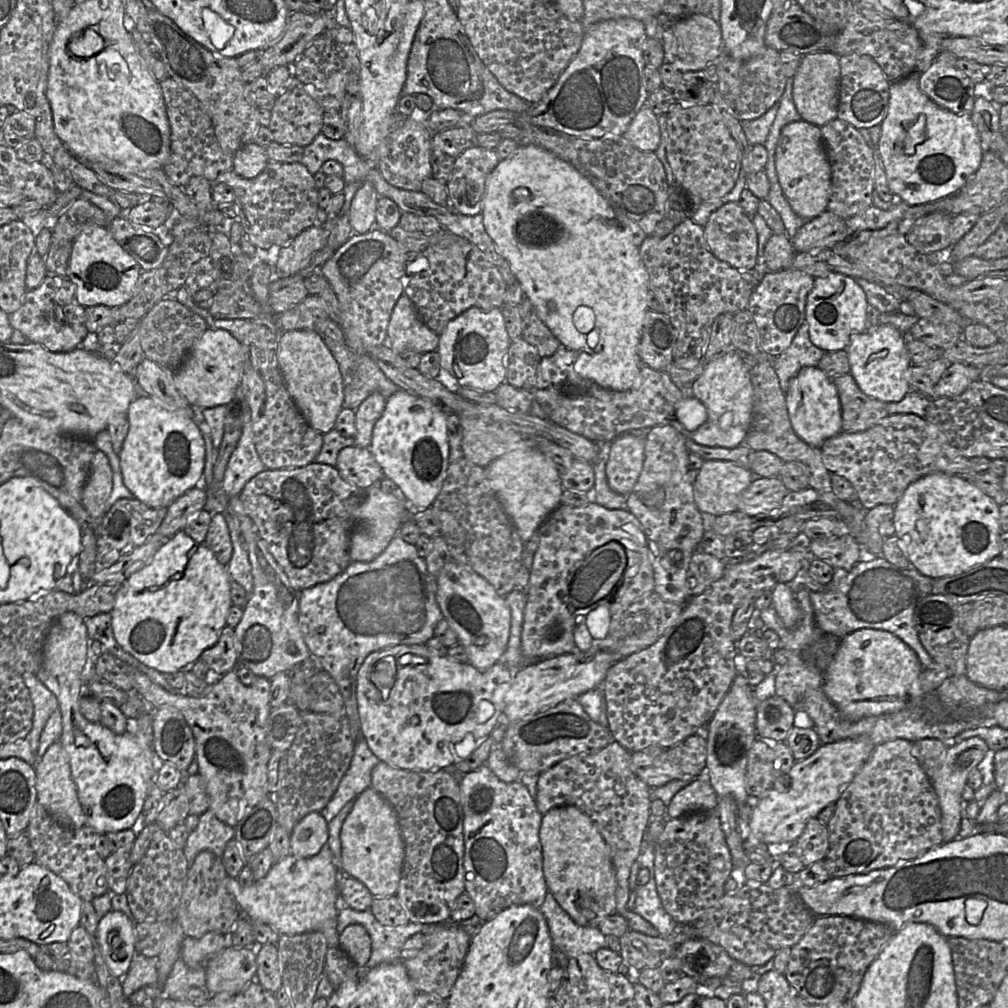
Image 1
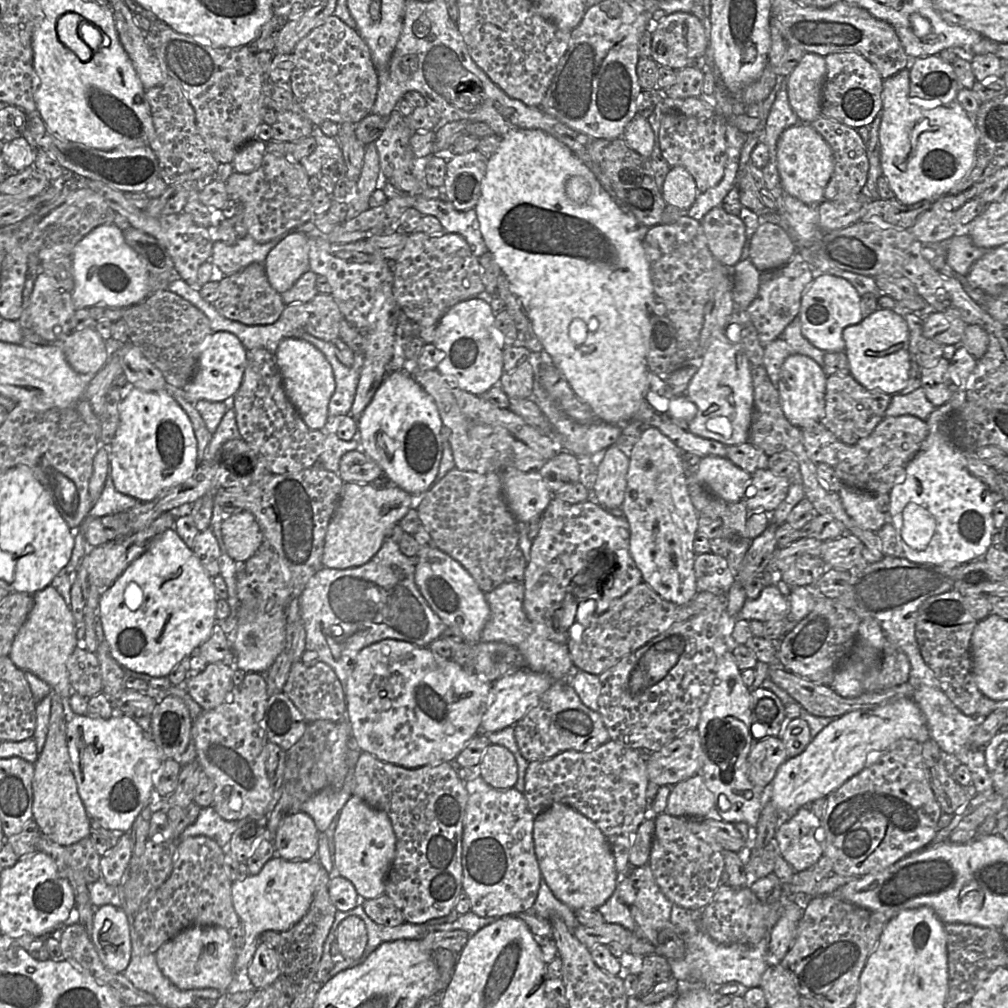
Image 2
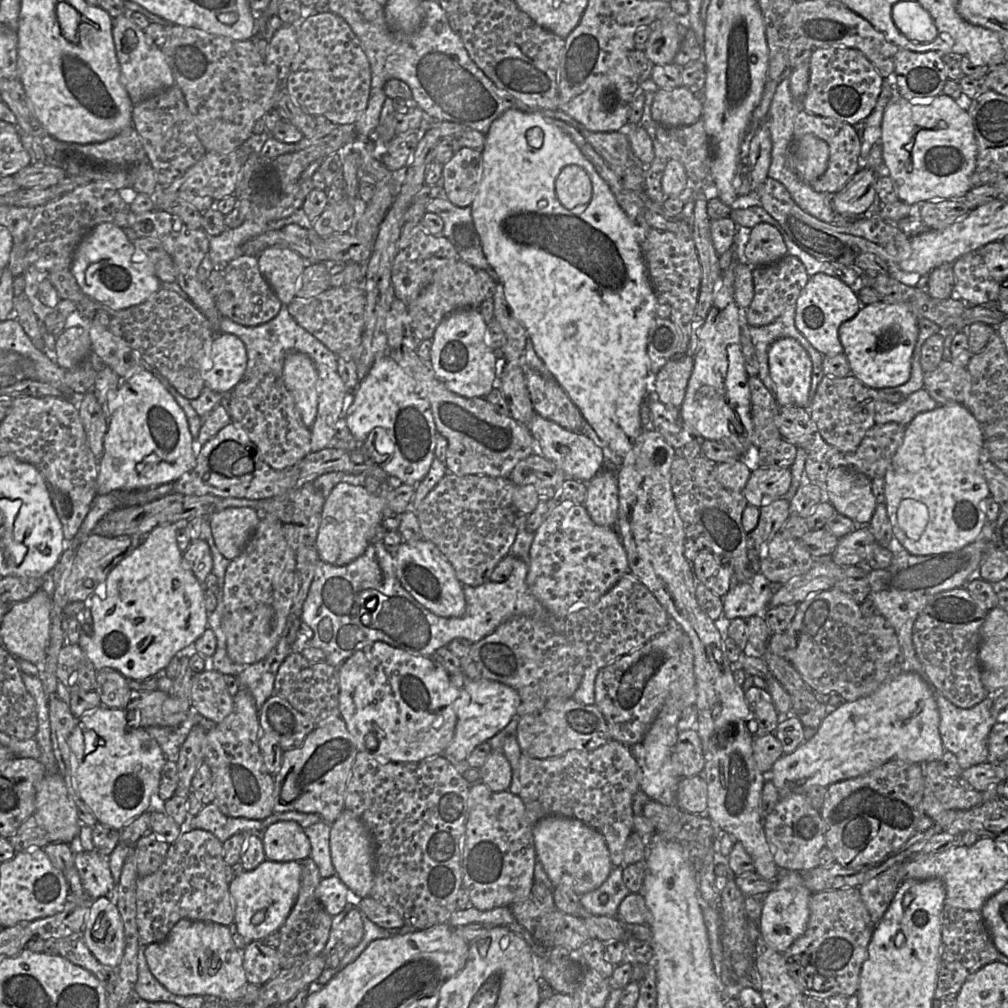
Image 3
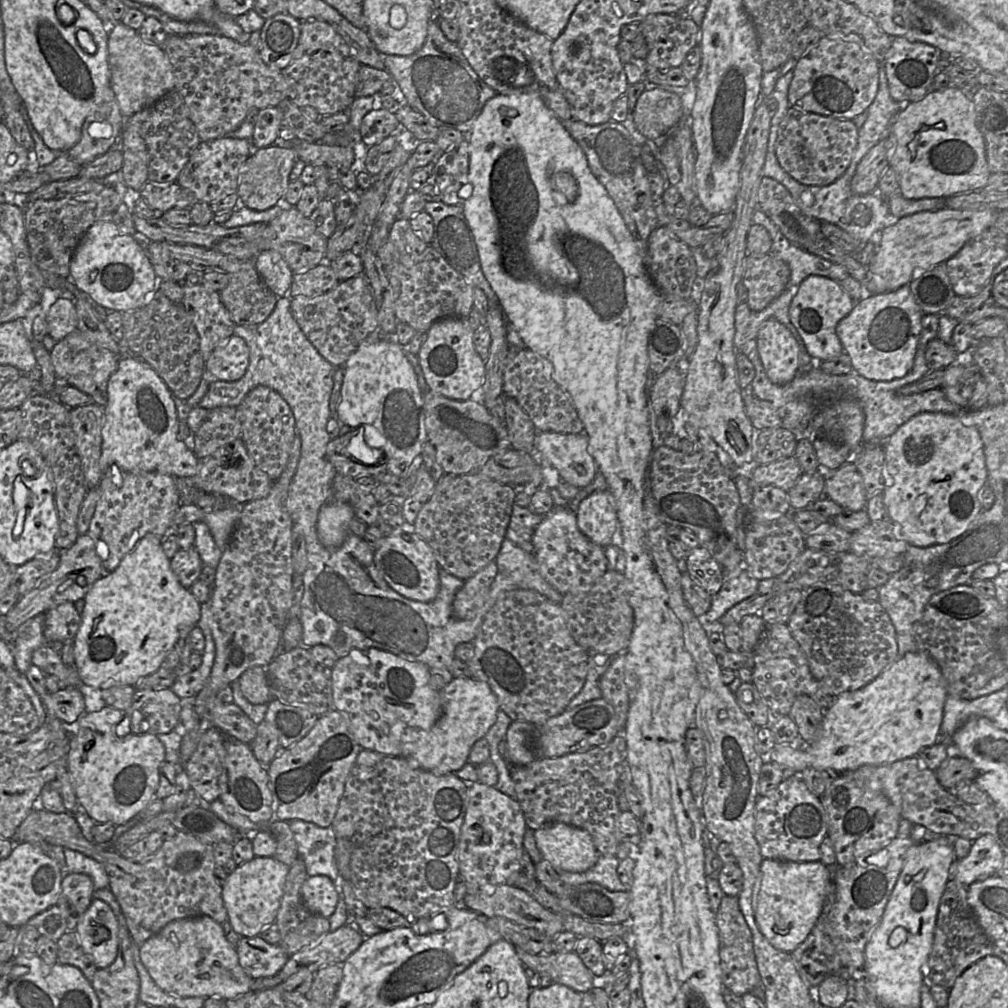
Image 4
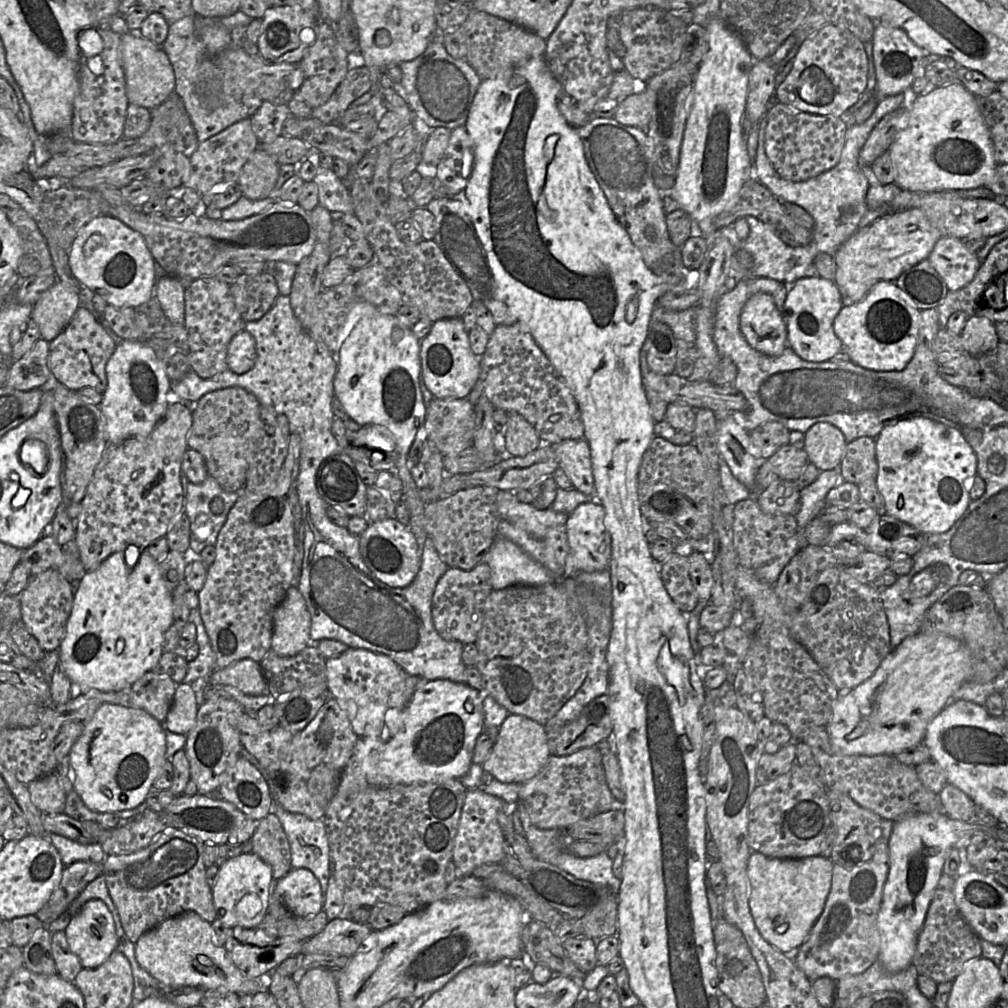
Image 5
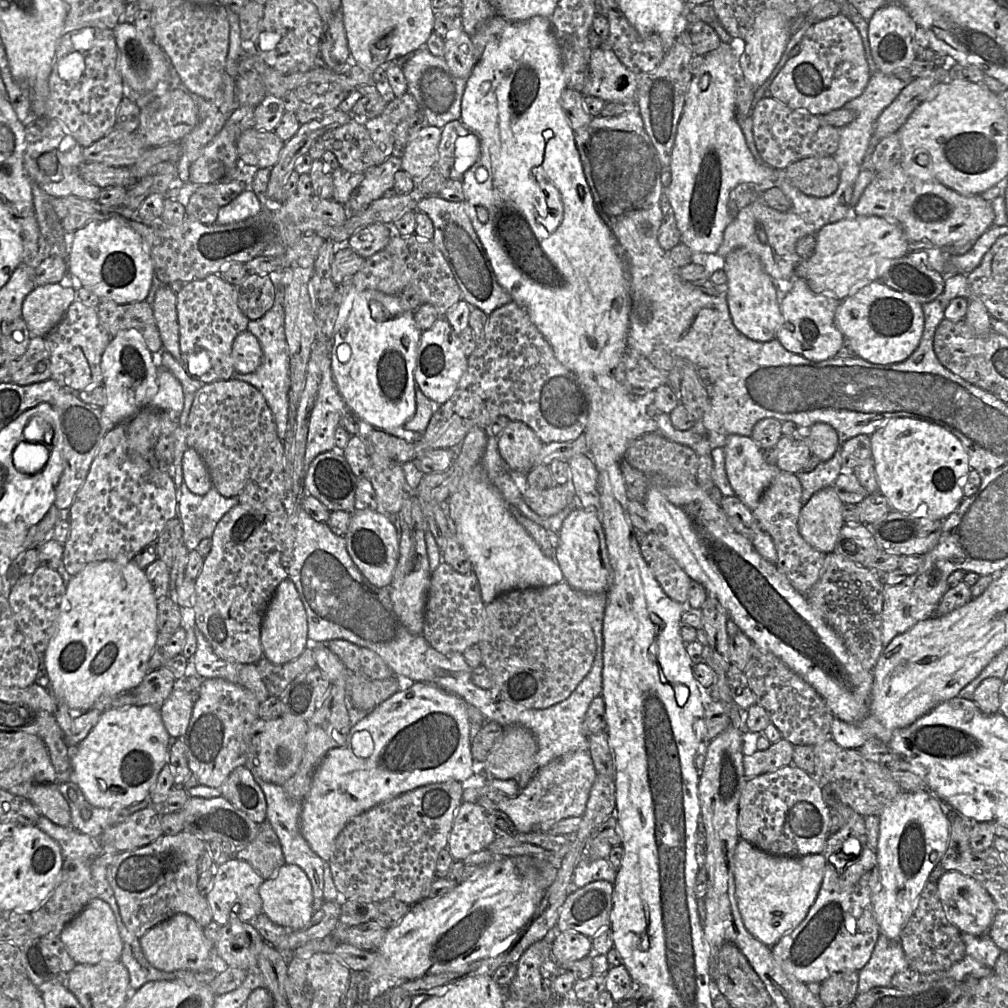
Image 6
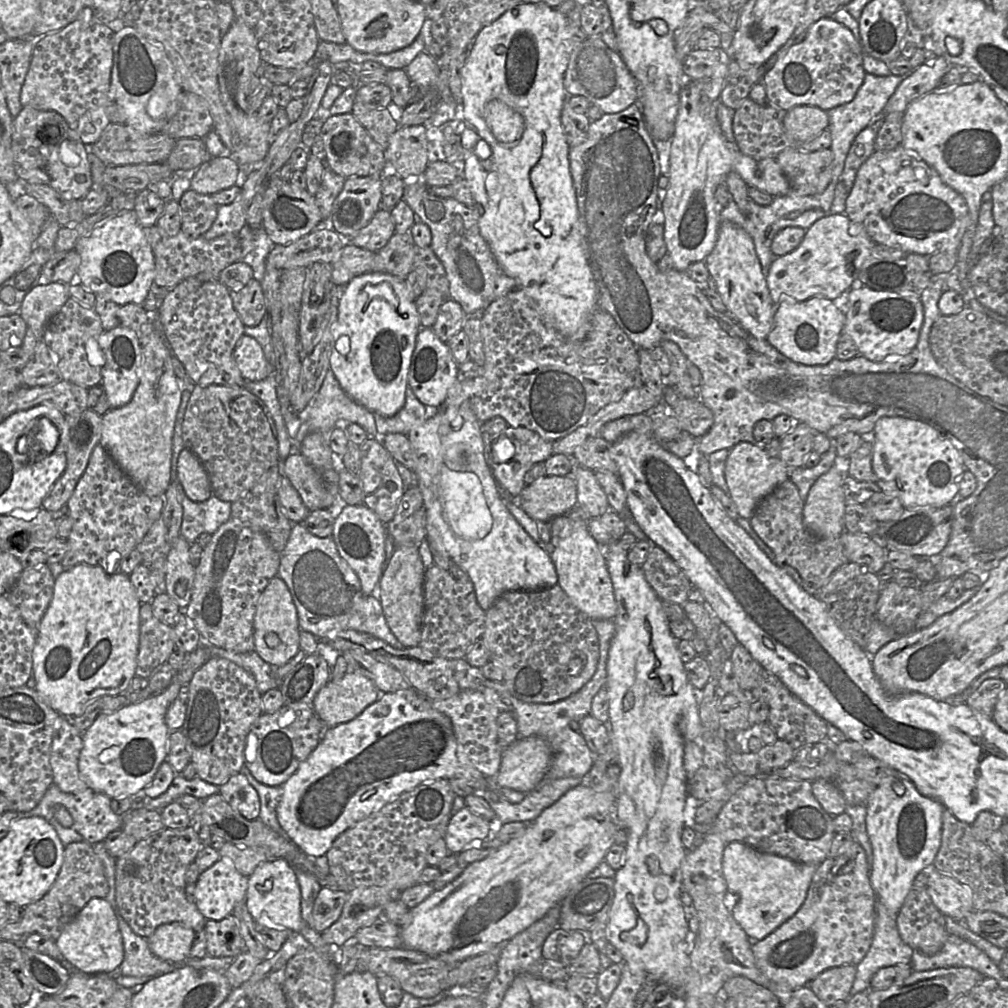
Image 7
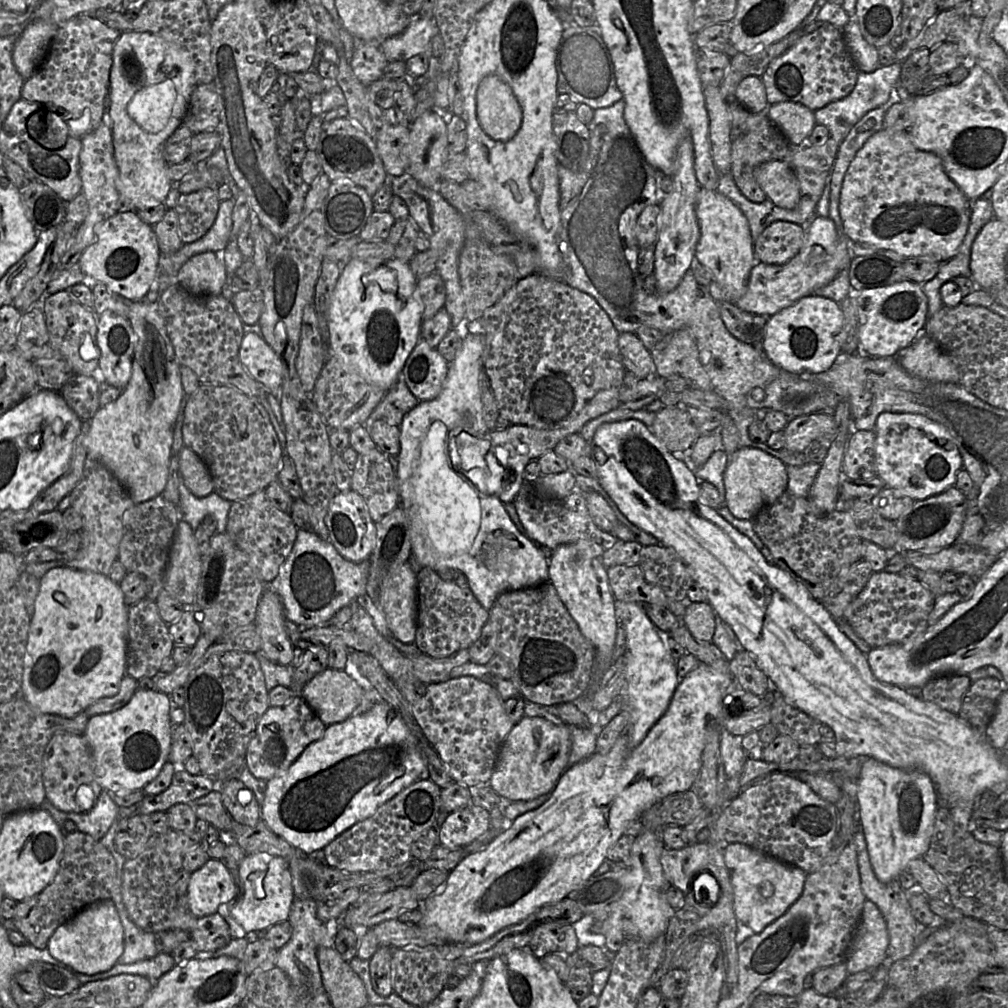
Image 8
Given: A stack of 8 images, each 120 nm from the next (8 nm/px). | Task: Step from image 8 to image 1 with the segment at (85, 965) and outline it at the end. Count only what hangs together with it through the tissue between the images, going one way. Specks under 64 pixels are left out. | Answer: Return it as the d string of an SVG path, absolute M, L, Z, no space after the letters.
M110 910L98 921L97 938L111 973L123 977L135 951L135 923L123 912Z

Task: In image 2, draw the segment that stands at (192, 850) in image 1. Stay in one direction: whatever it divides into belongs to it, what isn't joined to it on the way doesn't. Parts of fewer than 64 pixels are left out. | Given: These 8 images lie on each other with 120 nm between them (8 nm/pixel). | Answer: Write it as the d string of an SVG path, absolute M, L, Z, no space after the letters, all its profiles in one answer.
M212 806L201 808L197 820L185 828L178 840L206 836L214 840L221 848L227 849L238 827L238 822L223 819Z

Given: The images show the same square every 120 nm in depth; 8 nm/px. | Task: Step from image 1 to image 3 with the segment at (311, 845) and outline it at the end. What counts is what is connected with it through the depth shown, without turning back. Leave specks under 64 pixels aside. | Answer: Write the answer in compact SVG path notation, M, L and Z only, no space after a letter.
M278 821L261 833L266 859L277 862L301 861L308 858L311 843L297 822Z

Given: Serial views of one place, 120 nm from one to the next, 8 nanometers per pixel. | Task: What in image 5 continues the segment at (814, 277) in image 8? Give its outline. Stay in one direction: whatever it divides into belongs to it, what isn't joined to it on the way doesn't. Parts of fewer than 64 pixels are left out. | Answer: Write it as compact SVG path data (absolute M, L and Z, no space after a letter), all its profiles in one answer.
M911 208L887 214L871 225L858 228L834 254L836 264L835 284L839 288L842 296L850 297L854 302L864 298L868 291L880 281L894 282L903 272L918 264L922 260L928 259L935 244L943 235L927 219L925 214L917 208Z

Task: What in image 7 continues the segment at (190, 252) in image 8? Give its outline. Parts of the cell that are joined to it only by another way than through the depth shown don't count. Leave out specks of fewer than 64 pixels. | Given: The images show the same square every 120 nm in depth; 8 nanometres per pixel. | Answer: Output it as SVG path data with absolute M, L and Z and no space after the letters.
M238 194L231 203L220 205L213 224L202 237L209 240L228 233L238 234L247 224L248 207L241 194Z

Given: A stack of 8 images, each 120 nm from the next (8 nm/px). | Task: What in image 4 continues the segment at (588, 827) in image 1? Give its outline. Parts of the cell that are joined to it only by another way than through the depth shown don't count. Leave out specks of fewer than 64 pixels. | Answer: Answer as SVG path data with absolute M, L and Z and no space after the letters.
M550 822L533 831L542 858L555 870L584 872L595 865L598 853L591 835L562 822Z

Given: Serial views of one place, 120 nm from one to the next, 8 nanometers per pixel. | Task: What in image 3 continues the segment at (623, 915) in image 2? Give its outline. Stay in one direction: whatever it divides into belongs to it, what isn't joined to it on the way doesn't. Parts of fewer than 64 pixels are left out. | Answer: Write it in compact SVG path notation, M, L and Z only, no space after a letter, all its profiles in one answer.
M623 863L613 866L608 878L599 888L579 896L587 912L617 918L620 903L631 893L622 879L624 867Z

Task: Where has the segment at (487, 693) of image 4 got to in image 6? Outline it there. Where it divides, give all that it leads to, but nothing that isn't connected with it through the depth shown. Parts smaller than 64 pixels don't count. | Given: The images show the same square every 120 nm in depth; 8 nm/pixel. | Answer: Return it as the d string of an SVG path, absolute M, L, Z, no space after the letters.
M415 682L406 689L399 689L396 693L380 703L373 710L366 713L359 720L355 720L351 726L345 744L329 750L324 756L315 771L310 791L302 801L302 810L300 816L301 834L308 842L311 849L320 858L328 863L335 850L337 836L342 831L342 829L356 816L381 803L389 801L421 786L447 781L463 782L469 779L474 774L474 759L471 754L471 743L472 739L470 737L470 722L467 715L466 702L462 698L449 693L437 685L431 683Z

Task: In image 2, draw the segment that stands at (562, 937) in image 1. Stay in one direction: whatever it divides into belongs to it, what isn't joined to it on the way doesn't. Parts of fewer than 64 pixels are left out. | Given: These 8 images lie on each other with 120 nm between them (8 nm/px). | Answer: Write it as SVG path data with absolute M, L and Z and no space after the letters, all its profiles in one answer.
M543 878L540 881L532 912L546 920L549 920L550 917L560 917L569 931L573 931L581 925L575 917L574 911L555 897Z

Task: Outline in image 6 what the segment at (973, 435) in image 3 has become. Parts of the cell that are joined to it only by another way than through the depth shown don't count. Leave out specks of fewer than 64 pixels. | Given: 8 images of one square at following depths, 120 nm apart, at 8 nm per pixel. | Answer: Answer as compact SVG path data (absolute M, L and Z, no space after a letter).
M899 417L879 427L870 435L870 442L878 492L886 497L892 510L943 521L958 508L964 499L963 482L971 468L968 454L955 435L928 421Z

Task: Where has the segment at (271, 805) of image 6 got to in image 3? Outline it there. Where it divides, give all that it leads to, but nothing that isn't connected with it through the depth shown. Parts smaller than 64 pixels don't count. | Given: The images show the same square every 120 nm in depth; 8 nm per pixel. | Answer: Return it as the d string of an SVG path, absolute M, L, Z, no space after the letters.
M324 821L304 828L305 834L311 843L311 852L309 857L314 860L315 864L319 868L322 878L336 875L331 860L330 830L331 824Z

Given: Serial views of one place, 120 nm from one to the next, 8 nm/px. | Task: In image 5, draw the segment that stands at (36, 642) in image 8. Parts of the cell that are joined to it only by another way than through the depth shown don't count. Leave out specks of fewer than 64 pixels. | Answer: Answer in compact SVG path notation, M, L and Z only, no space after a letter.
M146 548L141 554L130 551L114 552L97 569L87 572L74 595L66 635L58 648L59 664L71 683L80 686L82 694L91 689L103 692L131 688L155 667L164 652L165 632L174 621L172 594L165 585L158 562Z

